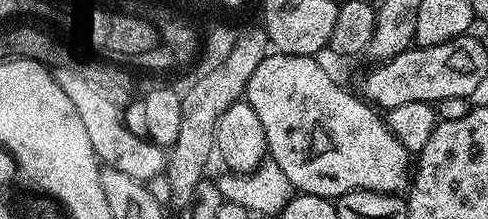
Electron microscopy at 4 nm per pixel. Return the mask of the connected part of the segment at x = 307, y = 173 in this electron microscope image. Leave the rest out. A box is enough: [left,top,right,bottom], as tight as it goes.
[245,52,409,199]

